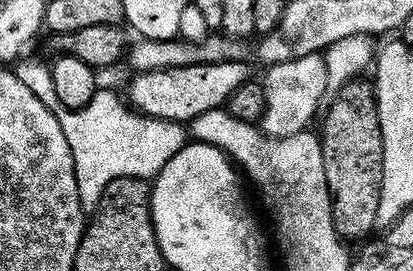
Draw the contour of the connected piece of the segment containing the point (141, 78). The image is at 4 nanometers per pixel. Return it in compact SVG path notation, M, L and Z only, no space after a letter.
M240 59L221 60L219 63L198 61L183 67L137 72L133 74L126 97L128 103L142 115L191 122L199 114L222 107L230 94L250 77L248 66L242 62Z

